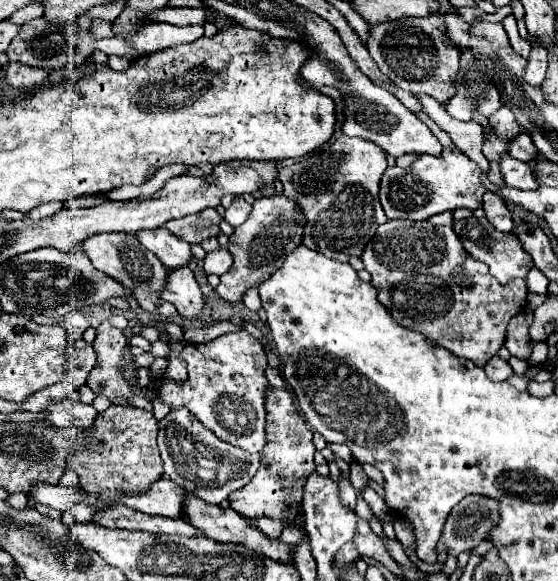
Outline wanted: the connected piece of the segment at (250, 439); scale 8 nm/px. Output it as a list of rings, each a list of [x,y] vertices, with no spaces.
[[[243,329],[237,333],[225,333],[209,343],[185,343],[181,359],[187,363],[189,381],[181,385],[171,377],[165,377],[157,387],[159,397],[169,405],[169,409],[185,407],[219,439],[249,453],[261,451],[267,443],[265,393],[269,389],[265,377],[267,355],[263,345]]]

